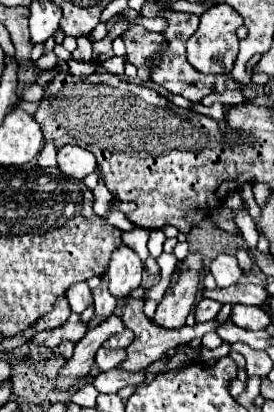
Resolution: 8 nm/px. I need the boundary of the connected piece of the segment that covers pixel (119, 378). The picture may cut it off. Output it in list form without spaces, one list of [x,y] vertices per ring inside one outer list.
[[[106,370],[100,372],[92,386],[98,392],[118,392],[120,388],[128,386],[128,384],[142,384],[144,382],[144,370],[138,372],[124,372],[124,370]]]

